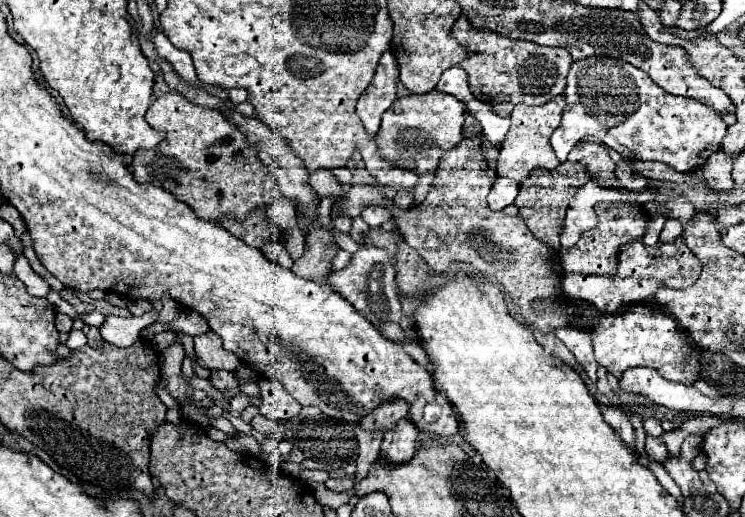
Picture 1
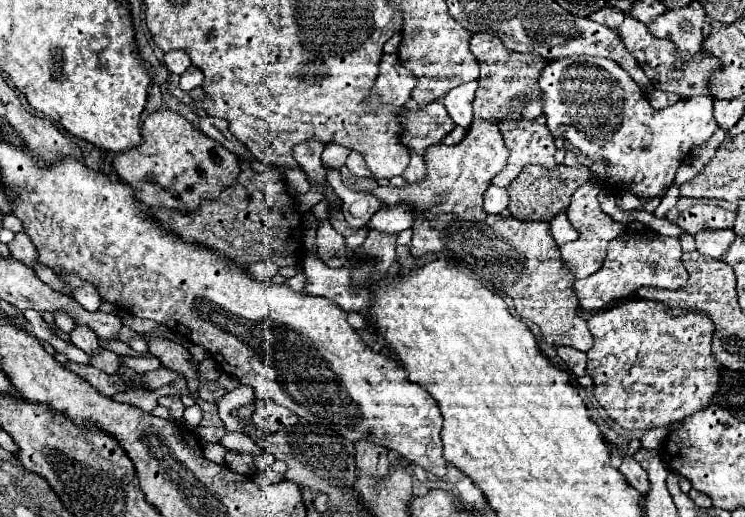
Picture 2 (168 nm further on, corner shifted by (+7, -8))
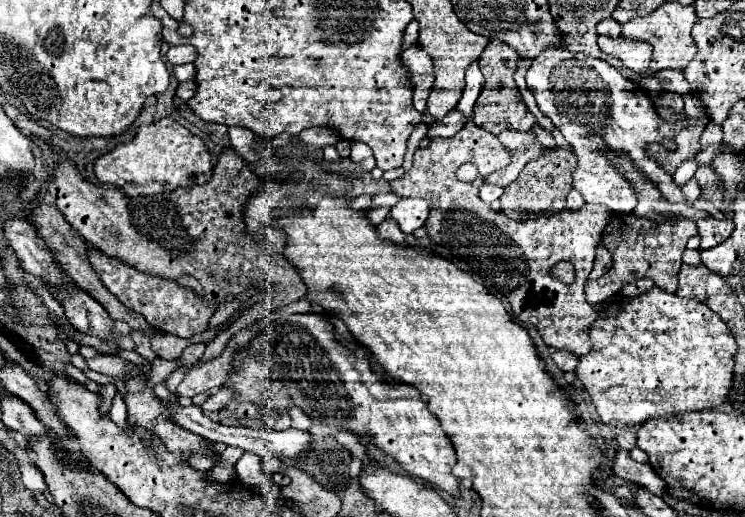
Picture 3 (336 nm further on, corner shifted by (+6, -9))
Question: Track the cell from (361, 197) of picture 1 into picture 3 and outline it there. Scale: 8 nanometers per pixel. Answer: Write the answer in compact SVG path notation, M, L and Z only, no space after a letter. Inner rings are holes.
M469 122L459 134L451 138L431 138L427 148L419 148L413 156L411 170L405 172L403 178L393 180L391 188L403 198L429 200L431 214L425 222L429 236L453 252L455 258L463 260L485 286L505 296L513 316L519 322L535 326L549 348L567 350L581 358L591 350L587 330L597 318L595 308L585 300L583 284L593 268L595 248L601 242L611 212L597 204L583 204L581 210L561 210L559 214L535 220L511 220L491 210L477 194L485 176L501 170L505 164L509 164L509 152L497 136ZM465 162L477 166L477 180L457 180L455 172ZM563 260L575 268L577 276L573 284L565 284L551 274L551 268Z

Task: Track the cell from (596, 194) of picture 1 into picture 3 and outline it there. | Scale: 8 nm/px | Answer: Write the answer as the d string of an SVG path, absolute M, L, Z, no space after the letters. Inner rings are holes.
M711 144L711 146L707 146L705 150L701 150L701 152L697 154L699 164L709 164L709 162L717 156L717 150L721 150L721 146L723 146L723 144Z

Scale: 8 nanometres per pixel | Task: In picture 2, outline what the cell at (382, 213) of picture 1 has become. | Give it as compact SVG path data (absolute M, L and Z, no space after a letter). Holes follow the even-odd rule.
M390 205L378 209L370 221L366 223L368 229L376 229L382 233L400 233L404 229L410 229L414 221L414 213L408 205Z

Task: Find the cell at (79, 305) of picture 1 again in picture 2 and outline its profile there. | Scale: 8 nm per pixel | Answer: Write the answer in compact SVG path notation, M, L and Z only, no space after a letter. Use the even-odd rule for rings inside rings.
M76 325L70 333L70 341L80 347L86 355L94 355L100 351L98 347L98 339L96 339L96 333L88 327L88 325Z

